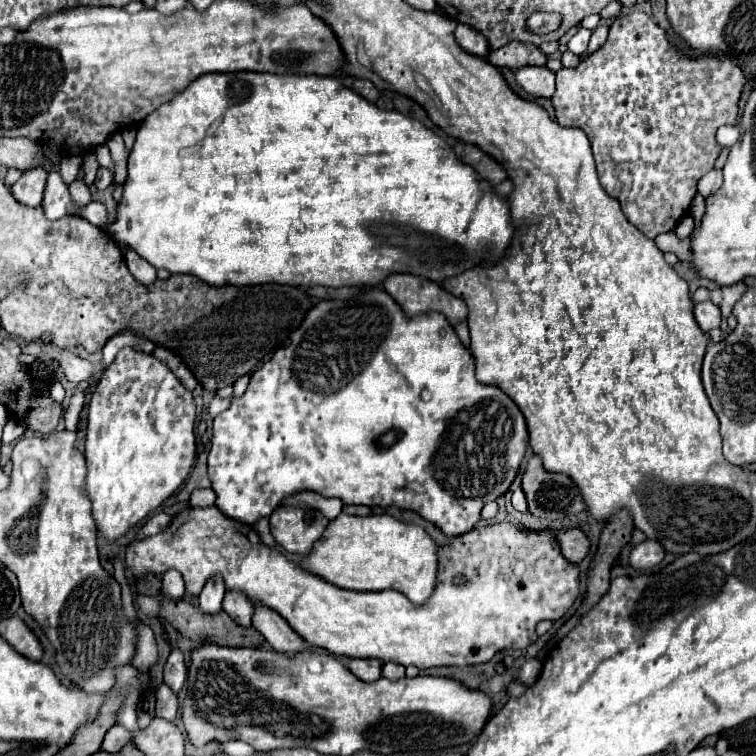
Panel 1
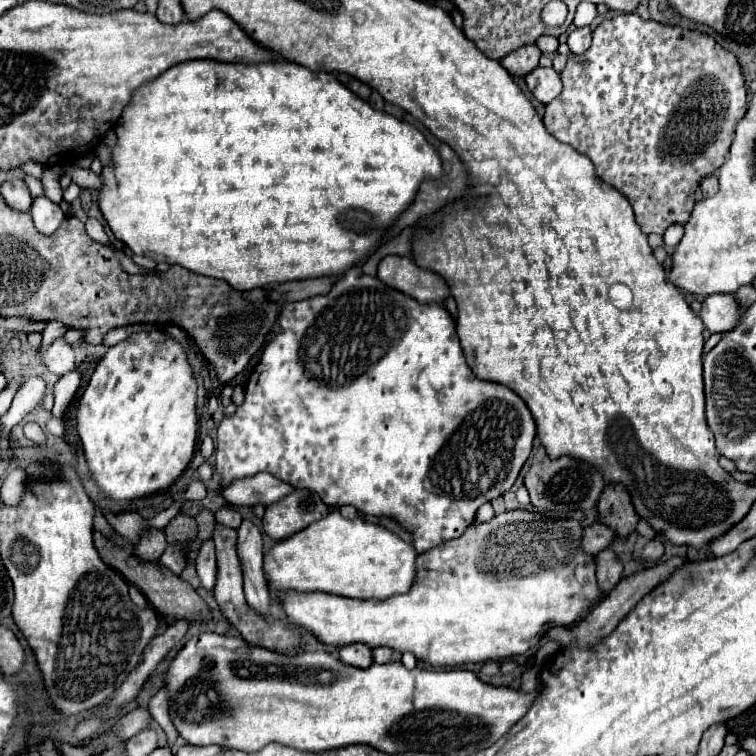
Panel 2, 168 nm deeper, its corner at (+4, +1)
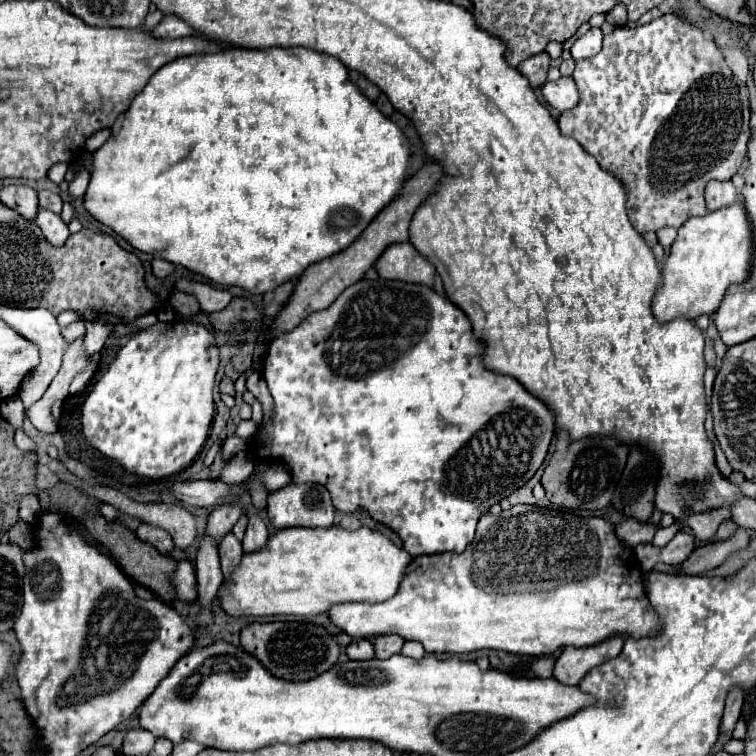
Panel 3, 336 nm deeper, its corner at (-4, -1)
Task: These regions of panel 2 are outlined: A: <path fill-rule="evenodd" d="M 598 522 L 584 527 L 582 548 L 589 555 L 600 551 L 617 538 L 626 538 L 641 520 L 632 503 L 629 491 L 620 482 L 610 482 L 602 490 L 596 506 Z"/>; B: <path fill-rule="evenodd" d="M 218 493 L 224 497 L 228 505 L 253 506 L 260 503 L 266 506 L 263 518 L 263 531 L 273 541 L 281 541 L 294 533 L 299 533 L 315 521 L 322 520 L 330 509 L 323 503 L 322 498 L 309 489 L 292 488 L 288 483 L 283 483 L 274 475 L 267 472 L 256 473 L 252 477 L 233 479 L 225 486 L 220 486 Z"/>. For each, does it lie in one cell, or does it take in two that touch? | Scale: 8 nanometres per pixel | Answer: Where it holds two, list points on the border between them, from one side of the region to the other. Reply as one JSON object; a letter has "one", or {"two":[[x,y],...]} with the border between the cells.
{"A":{"two":[[598,521],[604,522],[609,526],[617,537]]},"B":{"two":[[293,488],[288,494],[266,506]]}}

